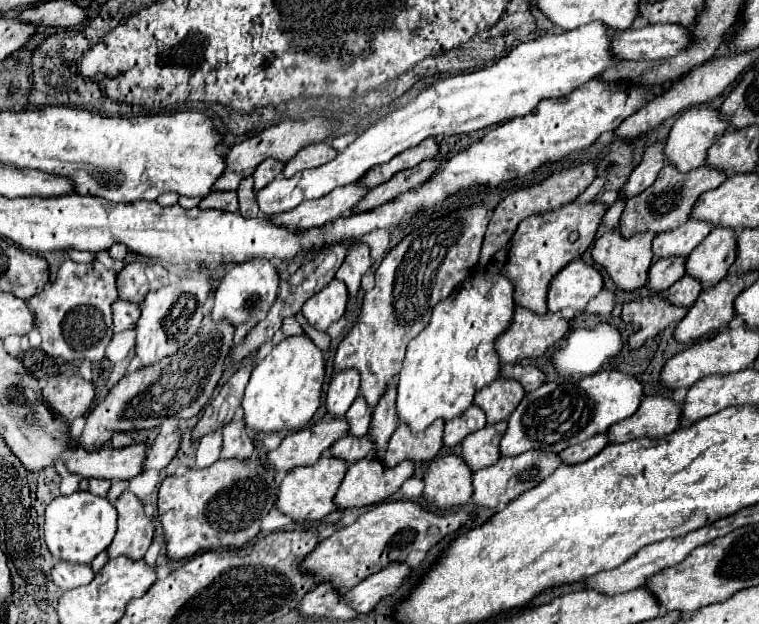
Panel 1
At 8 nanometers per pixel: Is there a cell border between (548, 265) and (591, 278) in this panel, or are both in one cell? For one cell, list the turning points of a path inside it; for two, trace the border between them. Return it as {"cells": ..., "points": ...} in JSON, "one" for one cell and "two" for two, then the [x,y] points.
{"cells":"two","points":[[548,312],[547,295],[548,286],[550,286],[551,281],[563,267],[566,267],[571,261],[581,258]]}

